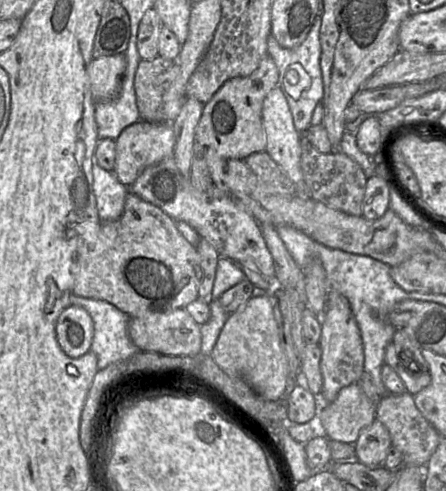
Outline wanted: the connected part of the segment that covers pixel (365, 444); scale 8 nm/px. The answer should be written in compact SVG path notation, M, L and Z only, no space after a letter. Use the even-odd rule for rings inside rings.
M375 419L361 431L354 443L355 459L370 468L382 466L390 446L389 431Z

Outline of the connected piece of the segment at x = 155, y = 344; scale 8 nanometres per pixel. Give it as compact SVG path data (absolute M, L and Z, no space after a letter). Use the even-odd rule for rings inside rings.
M185 308L167 313L154 313L130 318L128 334L140 351L156 352L169 356L196 356L201 351L201 331Z

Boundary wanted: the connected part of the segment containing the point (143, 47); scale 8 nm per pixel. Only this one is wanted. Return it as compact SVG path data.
M152 7L143 15L137 33L136 46L140 60L152 60L159 55L161 19Z

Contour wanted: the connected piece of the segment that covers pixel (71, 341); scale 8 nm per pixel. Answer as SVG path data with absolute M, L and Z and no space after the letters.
M71 305L59 315L56 324L57 341L70 358L79 358L90 351L93 336L93 320L84 308Z

